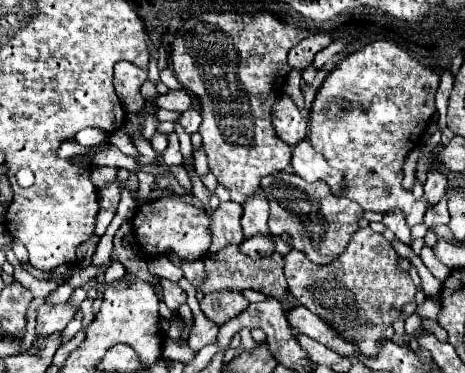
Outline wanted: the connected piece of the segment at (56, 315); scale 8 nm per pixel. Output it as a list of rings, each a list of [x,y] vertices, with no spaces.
[[[44,303],[42,307],[38,307],[38,317],[36,317],[36,333],[38,335],[52,335],[58,331],[64,331],[68,321],[74,317],[74,305],[66,303],[58,303],[58,305],[50,305]]]

